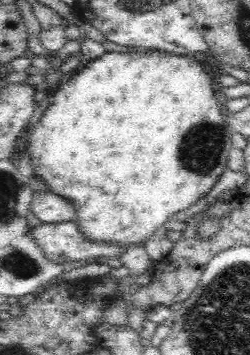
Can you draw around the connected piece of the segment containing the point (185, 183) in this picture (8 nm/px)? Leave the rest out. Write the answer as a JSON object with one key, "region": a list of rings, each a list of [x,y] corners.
{"region":[[[151,50],[127,53],[106,51],[102,56],[90,60],[76,74],[69,75],[50,95],[50,105],[41,115],[41,120],[35,124],[29,136],[22,136],[17,157],[24,156],[21,151],[27,152],[29,166],[33,170],[32,176],[39,176],[49,188],[49,193],[59,196],[70,206],[75,206],[71,223],[82,234],[82,240],[87,244],[106,244],[107,248],[123,248],[124,251],[141,248],[155,232],[164,229],[165,222],[204,199],[228,168],[227,156],[233,147],[231,132],[225,126],[223,108],[215,96],[214,82],[215,79],[207,69],[191,55],[171,55]]]}

